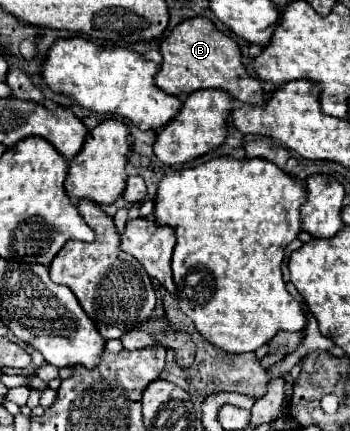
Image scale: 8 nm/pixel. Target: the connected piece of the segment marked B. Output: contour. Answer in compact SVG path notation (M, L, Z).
M195 17L179 23L163 41L161 55L163 63L155 77L155 85L169 95L183 97L181 93L195 93L199 89L223 89L243 103L265 105L265 91L259 79L253 79L241 63L239 43L231 35L219 31L209 19Z

